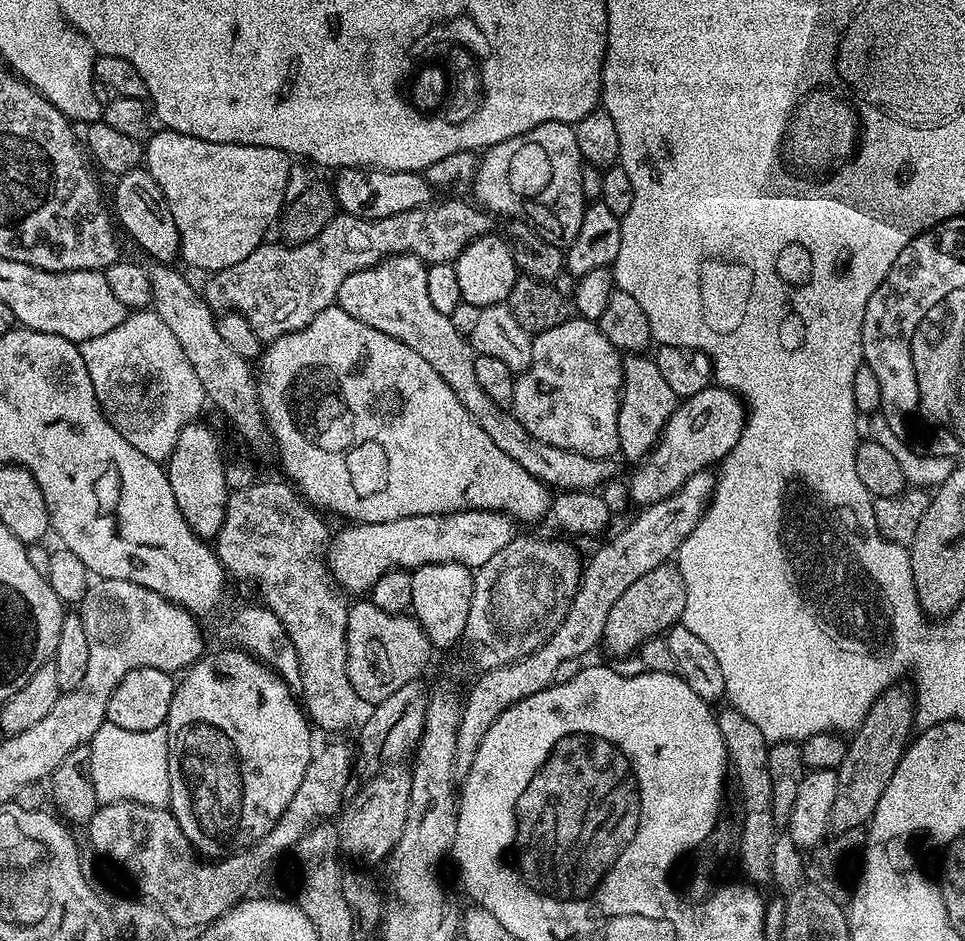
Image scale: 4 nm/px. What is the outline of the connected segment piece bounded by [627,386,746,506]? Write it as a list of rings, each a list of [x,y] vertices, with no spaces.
[[[709,386],[687,397],[664,424],[664,431],[652,451],[633,467],[636,469],[632,472],[632,480],[627,481],[631,503],[645,506],[662,502],[678,491],[691,475],[719,465],[730,450],[734,450],[745,419],[744,401],[729,388]]]

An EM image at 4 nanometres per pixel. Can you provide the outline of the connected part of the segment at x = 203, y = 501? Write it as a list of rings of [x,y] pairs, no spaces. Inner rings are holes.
[[[200,423],[188,424],[178,434],[172,455],[166,461],[166,471],[170,490],[174,490],[174,502],[178,502],[182,518],[186,518],[186,526],[190,526],[190,530],[199,540],[212,542],[222,530],[230,489],[220,440],[214,429]]]

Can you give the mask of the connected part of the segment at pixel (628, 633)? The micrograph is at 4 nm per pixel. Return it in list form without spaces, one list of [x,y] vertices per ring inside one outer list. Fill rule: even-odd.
[[[667,562],[654,567],[632,586],[627,587],[606,617],[602,648],[612,656],[628,656],[635,653],[651,636],[658,636],[668,631],[684,619],[686,606],[686,582],[679,567]]]

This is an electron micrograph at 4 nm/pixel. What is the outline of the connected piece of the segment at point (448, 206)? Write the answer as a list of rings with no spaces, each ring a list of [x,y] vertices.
[[[464,198],[441,200],[444,200],[441,204],[429,202],[423,208],[377,220],[337,214],[320,234],[296,247],[265,242],[242,258],[242,262],[211,273],[207,277],[208,285],[202,288],[202,296],[209,308],[224,308],[220,310],[231,310],[246,318],[261,342],[302,330],[322,310],[336,304],[338,286],[350,274],[373,268],[388,256],[405,254],[416,256],[427,265],[451,264],[470,242],[493,231],[493,217],[475,203],[467,204]]]

